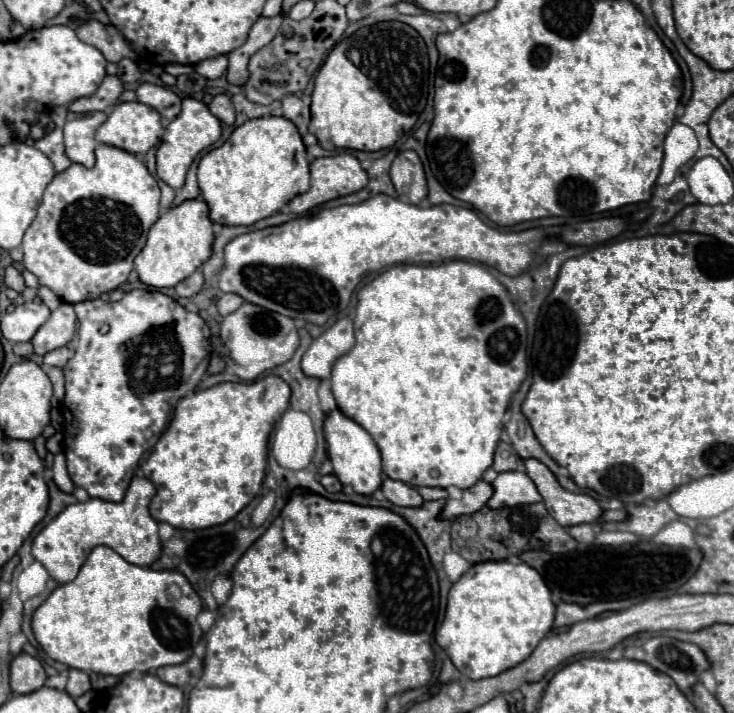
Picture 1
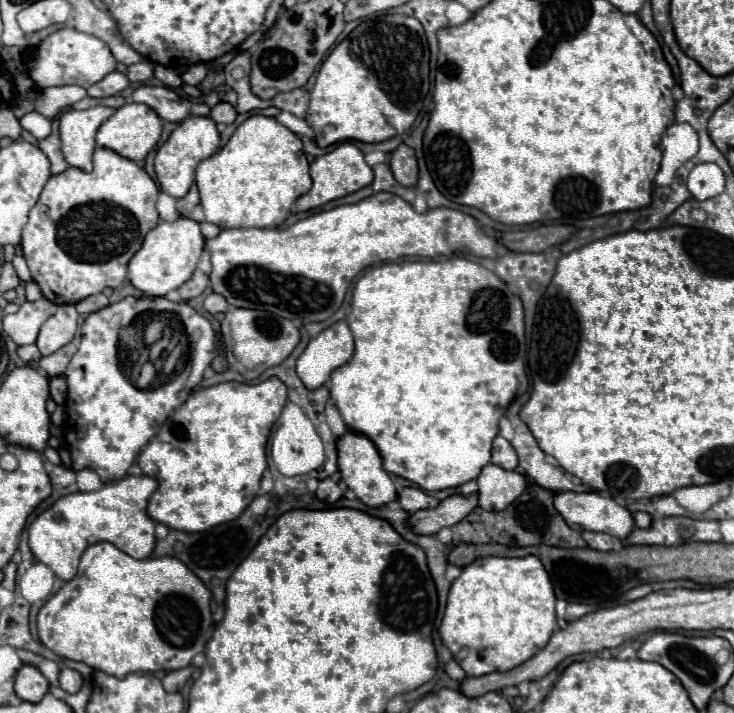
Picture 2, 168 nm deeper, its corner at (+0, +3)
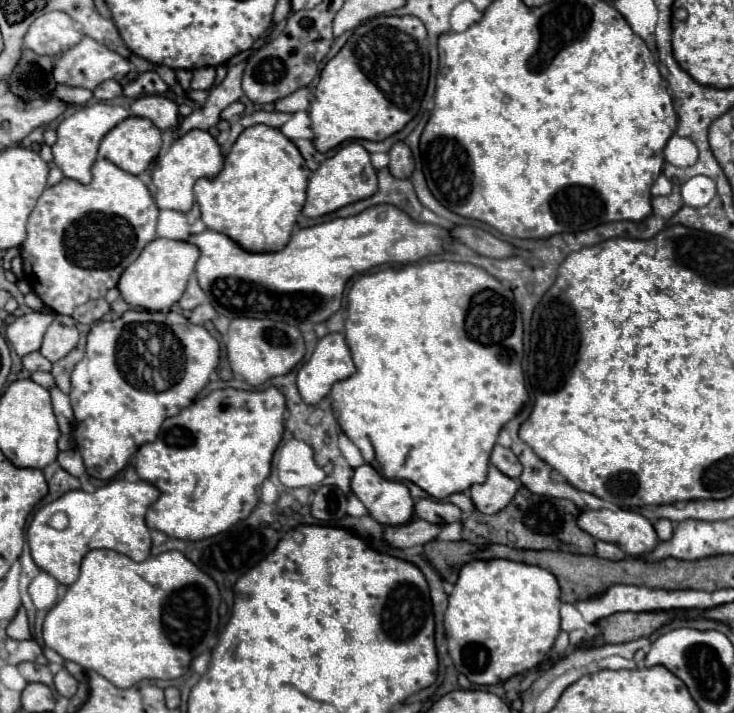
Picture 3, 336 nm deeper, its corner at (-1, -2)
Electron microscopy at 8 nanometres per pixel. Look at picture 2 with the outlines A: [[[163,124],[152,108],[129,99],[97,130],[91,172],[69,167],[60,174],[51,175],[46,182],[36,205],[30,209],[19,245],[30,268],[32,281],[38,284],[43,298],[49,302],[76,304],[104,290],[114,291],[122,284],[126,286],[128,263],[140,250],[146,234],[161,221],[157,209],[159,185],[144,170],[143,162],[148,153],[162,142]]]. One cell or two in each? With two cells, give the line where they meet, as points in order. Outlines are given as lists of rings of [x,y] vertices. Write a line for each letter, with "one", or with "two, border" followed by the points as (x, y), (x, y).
A: two, border (97, 147), (112, 149), (142, 164)

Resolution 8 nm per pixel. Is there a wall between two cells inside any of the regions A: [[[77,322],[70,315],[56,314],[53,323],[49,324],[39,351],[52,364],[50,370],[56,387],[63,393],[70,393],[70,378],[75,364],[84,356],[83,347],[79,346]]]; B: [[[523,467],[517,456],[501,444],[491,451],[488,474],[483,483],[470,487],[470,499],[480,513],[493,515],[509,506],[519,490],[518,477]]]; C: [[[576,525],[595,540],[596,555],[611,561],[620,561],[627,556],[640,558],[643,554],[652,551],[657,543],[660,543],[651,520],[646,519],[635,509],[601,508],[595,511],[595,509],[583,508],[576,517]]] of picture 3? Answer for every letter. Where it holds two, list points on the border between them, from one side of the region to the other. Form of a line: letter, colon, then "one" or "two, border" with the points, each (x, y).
A: two, border (79, 346), (65, 354), (51, 363)
B: two, border (490, 464), (492, 463), (502, 473), (516, 481)
C: two, border (595, 540), (613, 542), (627, 555)

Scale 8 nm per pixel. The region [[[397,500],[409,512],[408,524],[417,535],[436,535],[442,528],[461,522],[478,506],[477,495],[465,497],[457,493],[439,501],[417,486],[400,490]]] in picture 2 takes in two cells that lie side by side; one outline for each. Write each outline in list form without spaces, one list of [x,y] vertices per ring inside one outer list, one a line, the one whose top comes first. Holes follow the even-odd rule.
[[[417,486],[406,487],[399,491],[397,500],[404,511],[412,514],[417,510],[436,508],[440,501],[428,491]]]
[[[460,493],[440,501],[436,508],[422,509],[409,514],[408,524],[417,535],[436,535],[445,527],[454,526],[478,506],[477,495],[465,497]]]

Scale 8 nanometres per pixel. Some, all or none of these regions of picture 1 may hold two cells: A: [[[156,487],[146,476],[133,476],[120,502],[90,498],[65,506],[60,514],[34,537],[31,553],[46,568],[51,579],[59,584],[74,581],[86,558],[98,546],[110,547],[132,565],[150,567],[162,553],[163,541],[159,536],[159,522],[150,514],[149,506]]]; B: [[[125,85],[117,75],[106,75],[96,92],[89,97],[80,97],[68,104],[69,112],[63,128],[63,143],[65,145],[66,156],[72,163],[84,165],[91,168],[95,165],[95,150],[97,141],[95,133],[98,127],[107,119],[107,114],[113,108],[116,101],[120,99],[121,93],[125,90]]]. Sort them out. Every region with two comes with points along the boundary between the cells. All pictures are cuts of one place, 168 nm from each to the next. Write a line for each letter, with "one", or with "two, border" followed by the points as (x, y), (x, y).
A: one
B: two, border (69, 112), (83, 113), (98, 110), (107, 113)

